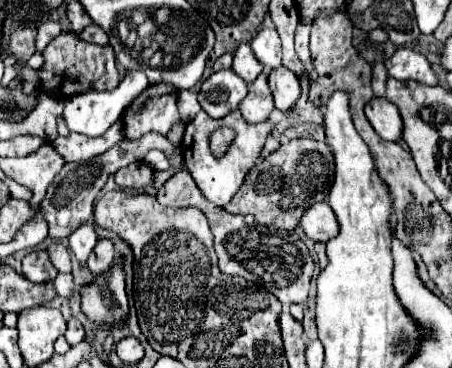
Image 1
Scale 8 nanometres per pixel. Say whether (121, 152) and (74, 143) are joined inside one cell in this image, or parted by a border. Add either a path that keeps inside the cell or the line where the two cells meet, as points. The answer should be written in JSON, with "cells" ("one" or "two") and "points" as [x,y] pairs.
{"cells":"two","points":[[67,162],[94,159],[94,157],[102,155],[102,153],[105,153],[125,138]]}

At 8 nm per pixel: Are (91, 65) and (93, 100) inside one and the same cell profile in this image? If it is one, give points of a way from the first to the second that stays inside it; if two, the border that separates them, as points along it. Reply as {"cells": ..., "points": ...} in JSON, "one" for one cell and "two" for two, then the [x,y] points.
{"cells":"two","points":[[65,98],[68,98],[70,95],[73,94],[88,92],[91,89],[96,91],[111,91],[119,85],[120,80]]}

